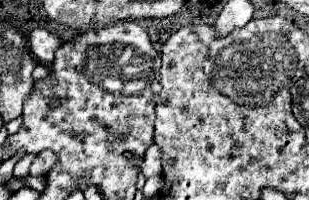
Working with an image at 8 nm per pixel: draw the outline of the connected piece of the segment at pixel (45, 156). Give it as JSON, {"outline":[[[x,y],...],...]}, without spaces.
{"outline":[[[41,152],[41,156],[37,156],[33,160],[29,174],[45,176],[45,172],[49,172],[49,168],[53,168],[53,160],[57,160],[57,156],[53,156],[53,152]]]}

